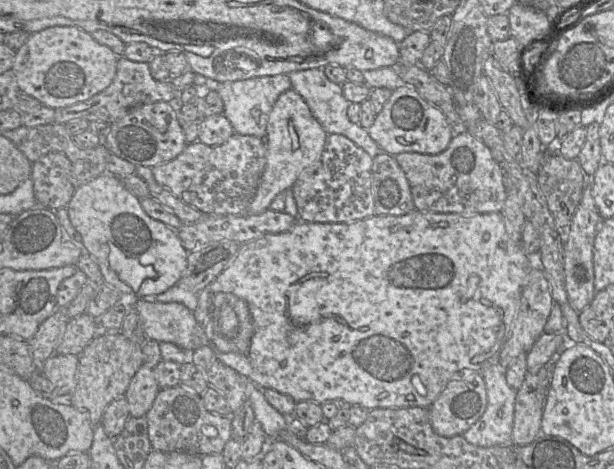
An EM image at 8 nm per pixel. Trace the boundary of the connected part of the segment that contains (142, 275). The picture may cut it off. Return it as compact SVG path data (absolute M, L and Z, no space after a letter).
M112 247L109 264L120 280L129 285L133 292L144 282L155 281L155 269L151 264L141 265L139 261L128 258L119 248Z

